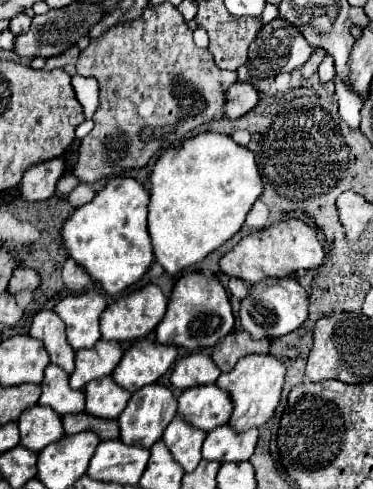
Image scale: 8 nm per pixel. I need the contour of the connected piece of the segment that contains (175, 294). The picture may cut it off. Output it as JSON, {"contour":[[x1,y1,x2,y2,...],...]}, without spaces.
{"contour":[[187,272,173,286,167,304,167,314,155,328,155,334,159,344,173,344,187,350,213,348,221,338,225,338,233,330,233,324,235,318,229,304,229,296,221,282,211,274]]}

